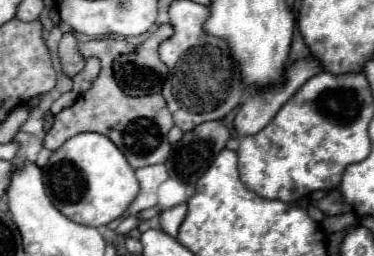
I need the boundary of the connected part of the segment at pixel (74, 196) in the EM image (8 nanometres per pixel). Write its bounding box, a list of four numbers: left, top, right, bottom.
[43,132,139,226]

